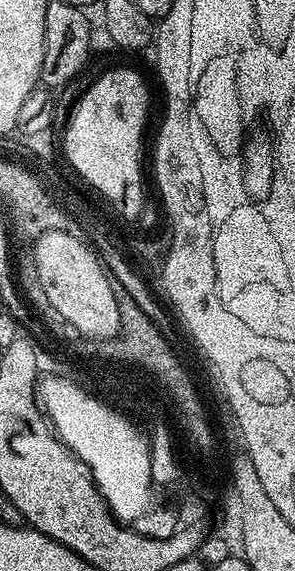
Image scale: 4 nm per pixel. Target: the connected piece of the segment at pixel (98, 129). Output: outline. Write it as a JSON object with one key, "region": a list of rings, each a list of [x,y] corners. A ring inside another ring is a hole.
{"region":[[[111,68],[84,90],[63,132],[61,150],[71,152],[68,162],[84,171],[96,186],[102,186],[105,195],[111,196],[120,210],[137,210],[145,193],[137,187],[137,182],[145,175],[143,131],[147,128],[147,103],[150,100],[141,73],[131,68]]]}

